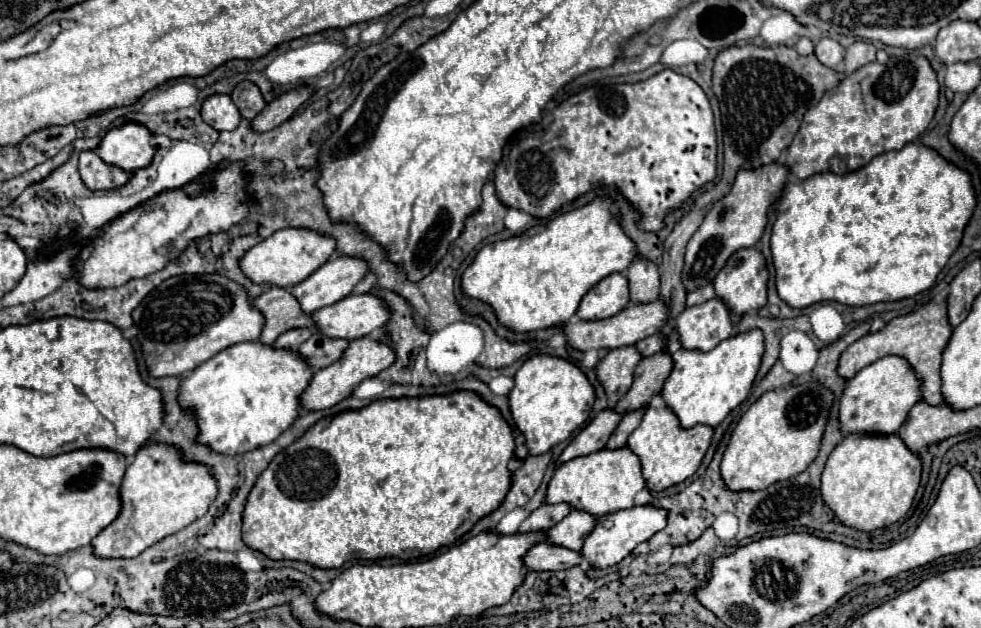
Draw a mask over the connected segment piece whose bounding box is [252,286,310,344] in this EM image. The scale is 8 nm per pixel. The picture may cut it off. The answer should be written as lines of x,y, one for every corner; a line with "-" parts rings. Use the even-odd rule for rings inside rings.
268,288
262,296
252,300
252,308
260,310
264,316
264,328
258,338
262,344
272,344
278,334
292,328
310,328
310,318
300,310
300,304
290,294
288,288

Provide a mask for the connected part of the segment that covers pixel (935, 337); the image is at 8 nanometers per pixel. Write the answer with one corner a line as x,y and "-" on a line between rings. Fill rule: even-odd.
946,302
926,304
912,314
898,316
898,318
890,320
884,326
884,330
874,332
874,334
866,334
860,340
856,340
854,344
850,344
842,352
836,372
840,378
850,380
856,372
860,372
862,368
870,366
872,362
876,362
884,356
900,356
910,362
916,378
922,382
920,384
922,386
922,402
926,402
930,406
940,406
944,402
942,392
940,392
940,362
942,362
942,350
946,348
950,334
952,334
952,326
948,322

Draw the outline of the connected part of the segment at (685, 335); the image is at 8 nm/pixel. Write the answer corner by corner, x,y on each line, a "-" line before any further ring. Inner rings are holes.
720,298
686,308
676,320
676,332
684,350
708,352
734,330
732,314

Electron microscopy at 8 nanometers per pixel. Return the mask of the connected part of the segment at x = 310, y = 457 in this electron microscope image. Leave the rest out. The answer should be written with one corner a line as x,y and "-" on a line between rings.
454,392
452,396
424,396
424,398
398,398
398,400
374,400
372,404
360,408
360,410
346,410
336,416
326,416
318,420
302,438
298,438
294,444
290,444
286,450
282,450
270,466
258,476
252,492
248,494
244,512
242,512
242,538
248,548
262,552
264,556
272,560
302,560
318,568
342,567
347,561
354,560
380,560
386,558
386,554
394,554
394,558
400,560
418,560
428,554
434,554
442,546
448,546
456,540
458,526
466,524
469,530
486,514
494,512
508,488
510,488
510,470
508,462
514,456
514,436
512,428
506,424
502,414
488,406
480,396
474,392

